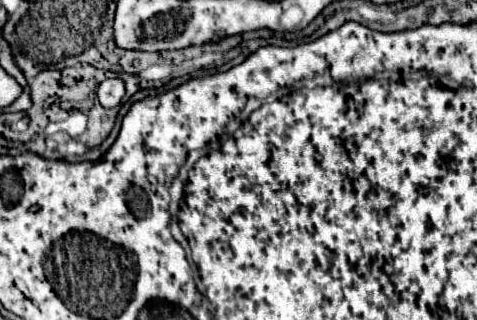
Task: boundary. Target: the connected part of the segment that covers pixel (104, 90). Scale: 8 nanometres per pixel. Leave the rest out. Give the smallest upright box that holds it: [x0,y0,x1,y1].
[97,76,125,108]

